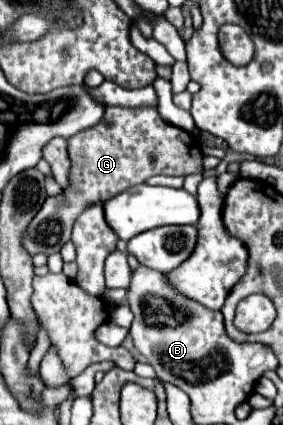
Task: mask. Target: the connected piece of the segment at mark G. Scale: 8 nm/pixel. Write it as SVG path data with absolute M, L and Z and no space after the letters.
M107 107L103 121L69 139L69 157L71 187L63 189L59 197L47 197L23 233L23 249L31 257L37 253L57 253L71 239L73 223L89 203L107 201L153 175L191 175L203 171L199 141L191 133L163 121L157 109Z

